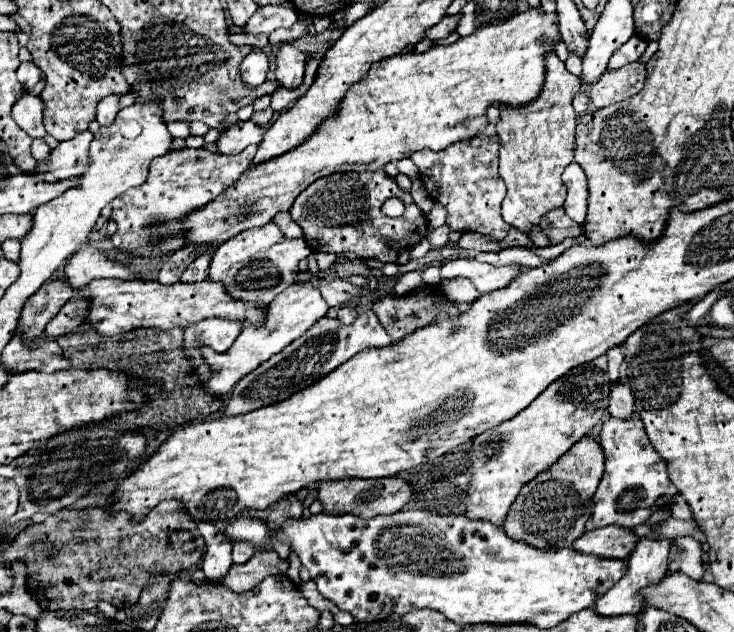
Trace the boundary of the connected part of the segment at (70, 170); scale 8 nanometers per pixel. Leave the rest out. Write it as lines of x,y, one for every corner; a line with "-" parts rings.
85,130
71,140
59,142
45,160
37,162
37,166
31,174
41,176
47,172
53,172
53,178
57,178
57,180
79,176
79,172
83,174
83,170
87,166
87,150
89,150
91,140
93,140
93,134
89,130

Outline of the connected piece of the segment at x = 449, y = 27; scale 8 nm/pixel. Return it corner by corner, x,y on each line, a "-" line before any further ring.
445,14
445,16
441,18
441,22
439,22
439,24
435,24
431,30
427,30
427,32
425,32
425,38
429,38
429,40
447,38
451,32
455,32
455,28
457,28
459,20
461,20
461,14
455,14
455,16

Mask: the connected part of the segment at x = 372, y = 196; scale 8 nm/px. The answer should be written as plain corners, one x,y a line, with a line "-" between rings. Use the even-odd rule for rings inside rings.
383,170
379,172
335,172
331,176
315,180
315,184
307,186
307,192
301,192
295,198
295,204
289,210
291,218
303,228
303,236
313,252
327,254
345,254
353,252
357,258
375,258
379,262
397,262
399,248
387,248
387,240
391,244
403,244
403,248
411,248
425,238
427,218
415,206
409,192
401,190
393,178
389,178
-
397,196
405,202
405,214
399,218
387,218
381,212
381,204

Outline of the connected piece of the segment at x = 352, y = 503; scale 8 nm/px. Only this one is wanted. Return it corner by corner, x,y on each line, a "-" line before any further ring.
399,476
387,480
327,480
319,486
319,500
323,502
325,512
329,514
351,512
361,518
399,512
407,506
411,496
413,496
413,486

